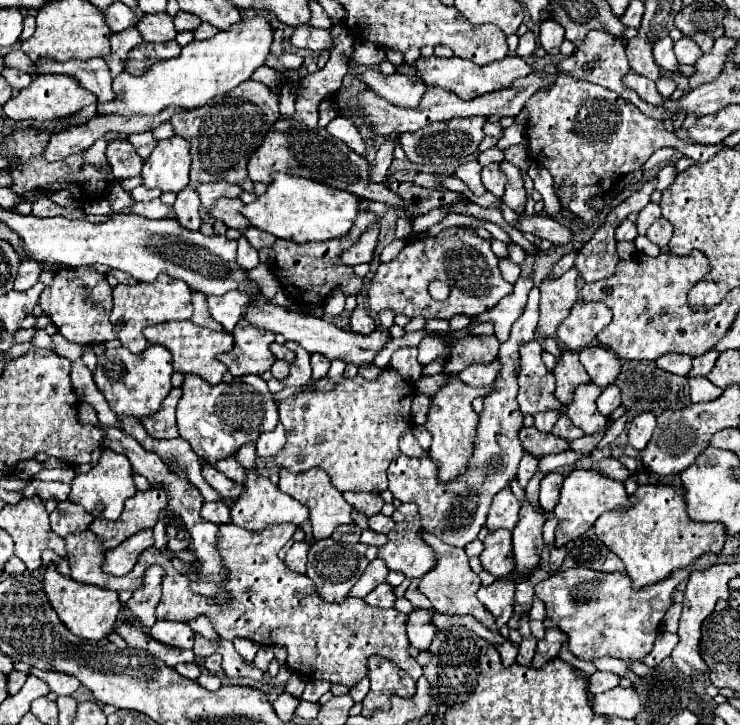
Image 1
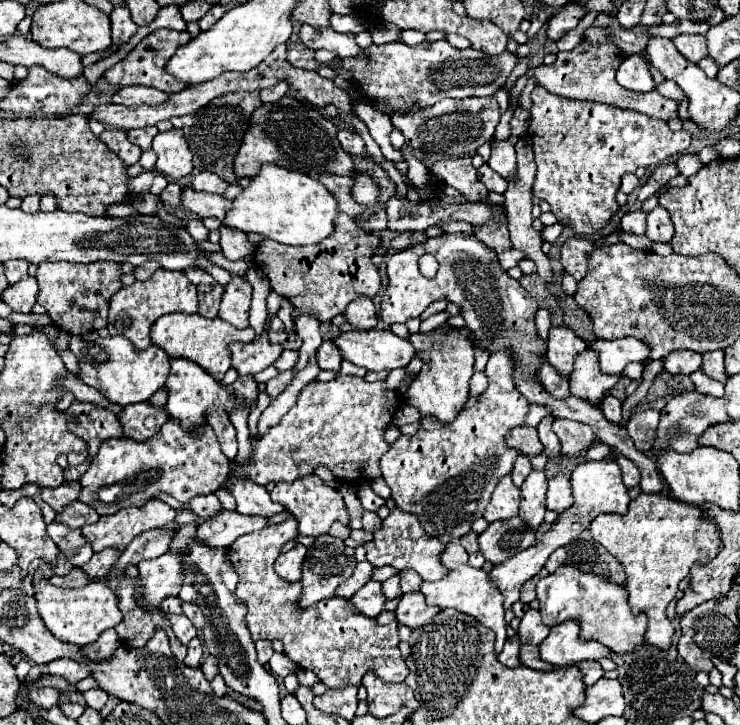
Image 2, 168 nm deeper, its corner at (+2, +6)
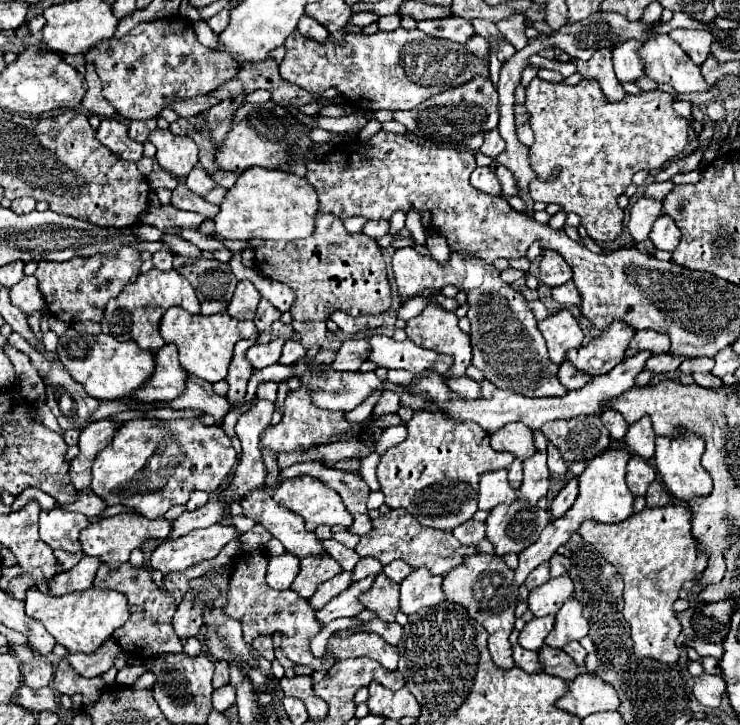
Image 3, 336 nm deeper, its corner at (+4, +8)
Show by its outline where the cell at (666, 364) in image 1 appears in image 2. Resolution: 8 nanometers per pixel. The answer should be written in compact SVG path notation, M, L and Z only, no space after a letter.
M674 351L674 353L668 353L664 359L662 359L662 365L664 365L664 371L668 373L682 373L682 375L690 375L694 371L700 369L700 363L702 363L702 355L694 353L694 351Z

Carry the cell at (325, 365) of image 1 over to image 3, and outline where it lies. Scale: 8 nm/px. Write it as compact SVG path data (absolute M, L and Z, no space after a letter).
M350 339L344 341L332 369L336 371L360 371L360 365L368 361L368 343L366 339Z

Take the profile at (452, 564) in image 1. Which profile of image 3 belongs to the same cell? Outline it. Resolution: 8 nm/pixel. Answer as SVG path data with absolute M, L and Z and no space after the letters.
M472 555L466 557L460 567L444 577L444 593L448 601L460 603L468 609L472 619L476 619L488 631L488 649L492 653L494 663L500 669L512 669L512 645L508 641L510 633L514 631L514 609L520 603L518 599L518 585L514 581L514 571L506 565L506 561L498 555Z

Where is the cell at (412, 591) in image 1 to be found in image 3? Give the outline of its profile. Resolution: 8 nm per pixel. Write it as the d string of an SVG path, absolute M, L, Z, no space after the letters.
M392 561L390 565L384 565L384 573L392 579L392 581L396 581L396 583L400 583L402 579L404 579L404 575L408 575L412 569L404 563L404 561Z

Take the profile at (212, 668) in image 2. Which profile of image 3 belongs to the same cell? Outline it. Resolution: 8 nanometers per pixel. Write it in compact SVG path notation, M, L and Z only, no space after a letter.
M216 661L216 671L214 671L214 689L218 689L220 685L228 685L230 683L230 671L228 671L228 663L224 661Z

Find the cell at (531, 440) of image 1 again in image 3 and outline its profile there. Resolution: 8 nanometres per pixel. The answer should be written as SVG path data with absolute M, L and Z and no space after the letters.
M506 423L490 435L490 445L496 451L512 453L520 461L532 457L536 451L532 431L524 423Z

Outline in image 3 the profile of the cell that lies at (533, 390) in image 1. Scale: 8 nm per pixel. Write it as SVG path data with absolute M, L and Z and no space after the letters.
M568 361L566 363L562 363L560 365L560 381L562 381L562 385L568 389L568 391L576 391L576 389L582 389L592 377L590 375L584 375L584 373L580 373L580 371L576 371L576 367L574 365L570 365Z

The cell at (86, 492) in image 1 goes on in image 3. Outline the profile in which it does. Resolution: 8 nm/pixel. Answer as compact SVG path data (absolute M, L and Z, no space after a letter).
M132 419L120 425L114 441L102 449L92 465L92 485L90 489L104 499L108 505L128 505L138 509L148 519L164 517L166 511L174 505L186 505L192 491L212 493L222 485L224 477L232 471L236 463L236 451L232 447L230 437L222 431L222 427L208 427L200 419Z

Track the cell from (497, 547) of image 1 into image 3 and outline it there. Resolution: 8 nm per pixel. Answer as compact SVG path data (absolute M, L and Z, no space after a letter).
M516 499L510 505L494 507L486 519L486 537L494 543L496 555L520 553L538 541L542 529L550 523L550 513Z

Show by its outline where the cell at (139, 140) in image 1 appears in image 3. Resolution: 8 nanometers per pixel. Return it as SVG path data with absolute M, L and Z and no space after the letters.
M148 119L148 121L130 121L130 131L128 135L138 141L144 143L148 139L148 133L156 129L156 119Z

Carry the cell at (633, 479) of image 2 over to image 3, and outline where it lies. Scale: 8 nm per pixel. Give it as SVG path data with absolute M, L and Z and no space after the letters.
M632 457L628 463L628 475L626 475L628 487L634 493L634 497L644 497L648 491L648 485L656 481L656 469L650 467L644 459Z

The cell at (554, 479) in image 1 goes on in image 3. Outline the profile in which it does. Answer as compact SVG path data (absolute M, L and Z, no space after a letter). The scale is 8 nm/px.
M570 479L566 487L552 501L552 509L550 509L552 517L562 517L574 505L576 497L578 497L578 479Z

